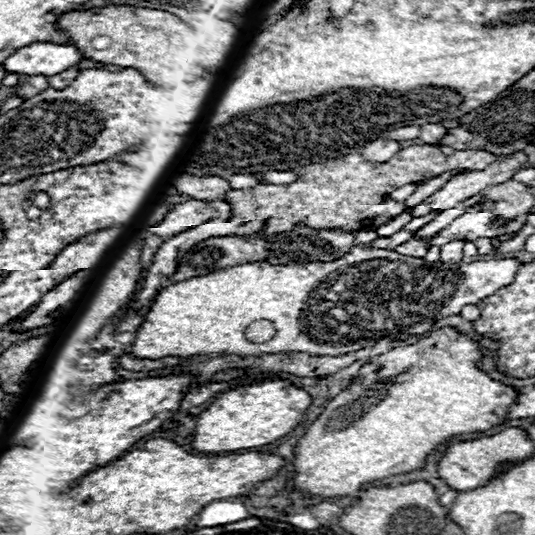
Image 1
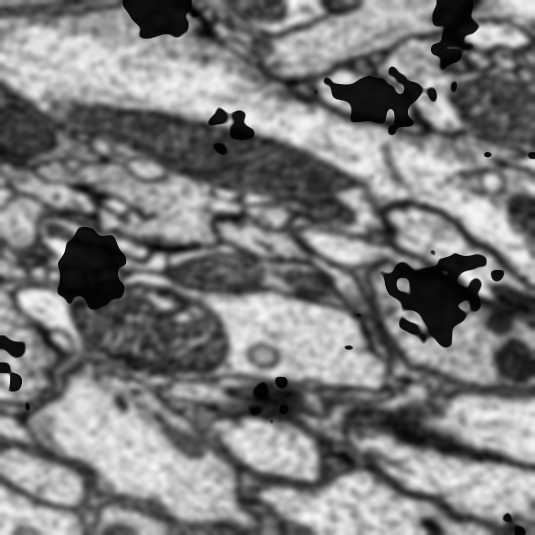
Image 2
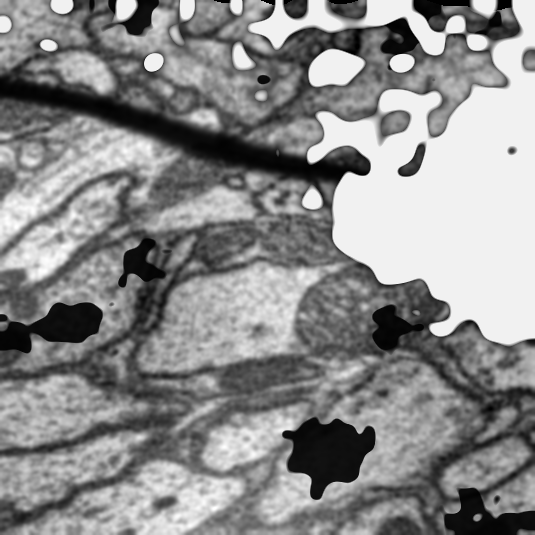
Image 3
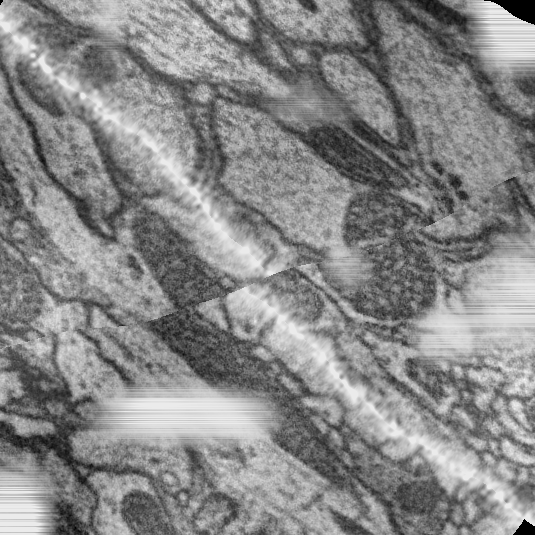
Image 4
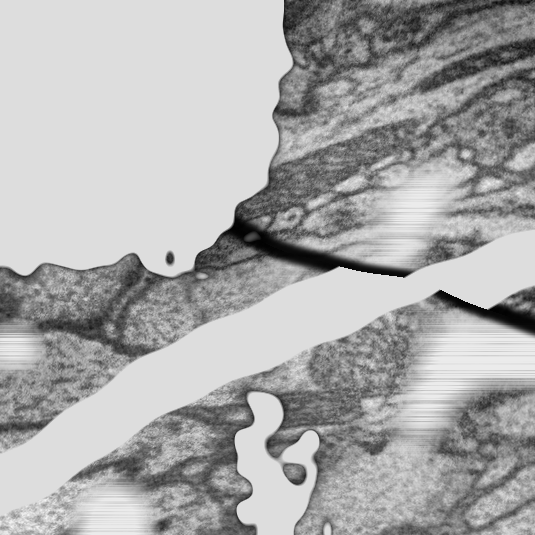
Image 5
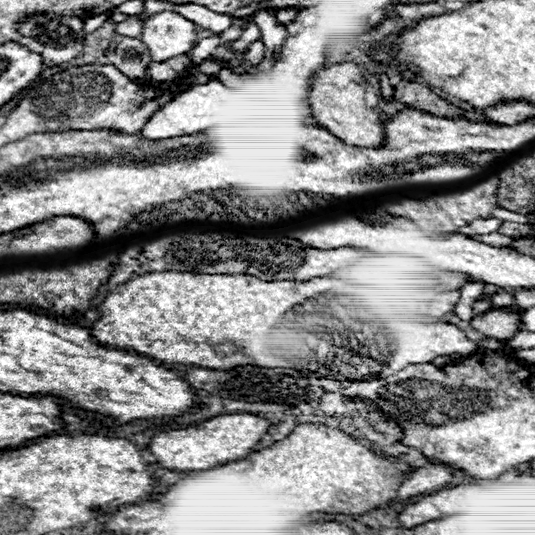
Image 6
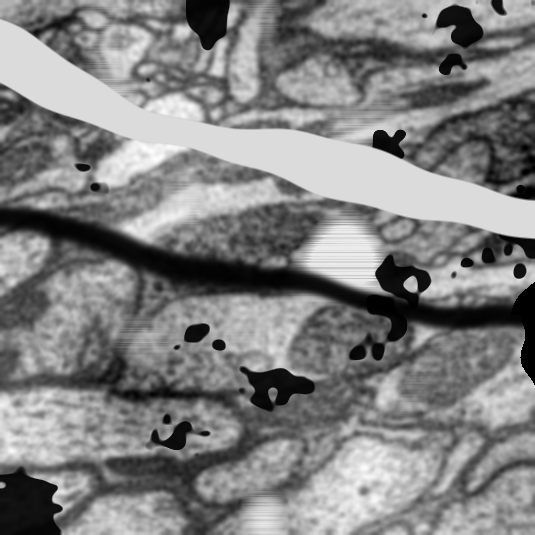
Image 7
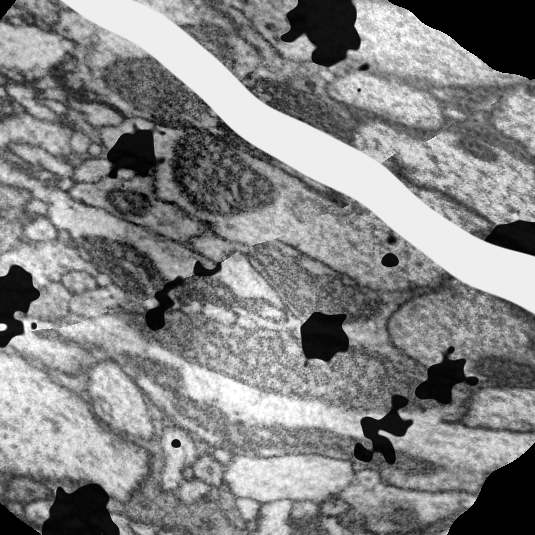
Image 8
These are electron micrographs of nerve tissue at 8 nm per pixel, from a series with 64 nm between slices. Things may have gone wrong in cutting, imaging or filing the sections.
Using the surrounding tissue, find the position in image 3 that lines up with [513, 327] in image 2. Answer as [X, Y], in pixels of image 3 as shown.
[7, 309]

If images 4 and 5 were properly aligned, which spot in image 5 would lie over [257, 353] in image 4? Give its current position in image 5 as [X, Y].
[305, 202]

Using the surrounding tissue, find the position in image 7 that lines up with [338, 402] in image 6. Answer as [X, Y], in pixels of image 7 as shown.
[371, 399]

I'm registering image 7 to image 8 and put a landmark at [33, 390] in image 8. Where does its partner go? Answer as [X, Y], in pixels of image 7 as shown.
[405, 39]

